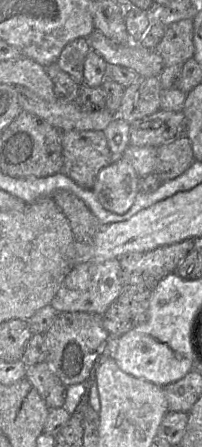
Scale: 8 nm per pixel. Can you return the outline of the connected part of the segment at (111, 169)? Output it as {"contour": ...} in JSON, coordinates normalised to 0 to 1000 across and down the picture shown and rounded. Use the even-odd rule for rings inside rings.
{"contour":[[[569,353],[485,387],[455,427],[500,459],[574,479],[624,477],[693,430],[698,398],[604,353]]]}

